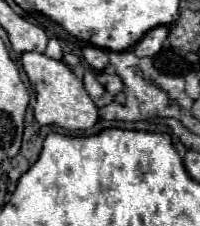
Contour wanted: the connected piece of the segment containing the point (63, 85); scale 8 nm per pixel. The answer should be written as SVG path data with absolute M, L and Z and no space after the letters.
M25 52L21 56L21 64L37 94L35 120L39 124L59 126L59 128L67 128L67 130L87 130L97 122L97 118L99 118L97 106L91 102L89 94L85 92L83 82L71 72L71 68L65 62L51 60L39 52Z

